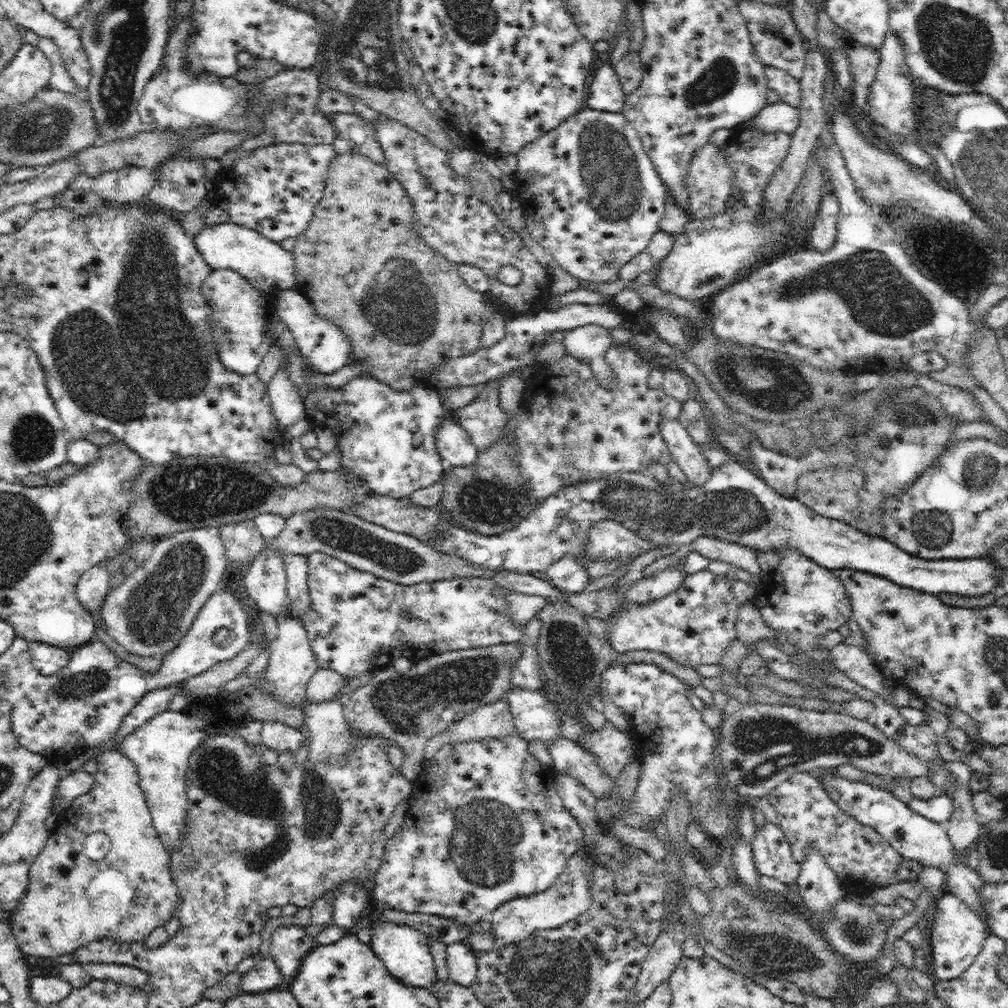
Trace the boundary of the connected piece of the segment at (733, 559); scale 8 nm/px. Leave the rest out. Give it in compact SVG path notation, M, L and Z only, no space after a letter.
M703 536L695 538L690 545L691 551L702 553L712 560L720 560L731 564L732 569L743 568L753 577L762 575L760 564L756 561L756 552L744 545L728 542L724 539Z

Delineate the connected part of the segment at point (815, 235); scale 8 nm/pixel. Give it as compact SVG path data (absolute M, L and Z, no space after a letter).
M828 187L822 196L817 216L814 219L813 227L808 236L812 248L820 252L826 252L826 250L830 250L834 246L839 214L840 203L838 203L838 197Z

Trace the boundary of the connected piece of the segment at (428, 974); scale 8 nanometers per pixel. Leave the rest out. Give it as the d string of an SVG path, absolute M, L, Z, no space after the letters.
M380 919L371 925L372 950L379 956L390 974L406 986L433 989L436 980L436 966L428 946L429 937L422 931L408 925L394 924Z

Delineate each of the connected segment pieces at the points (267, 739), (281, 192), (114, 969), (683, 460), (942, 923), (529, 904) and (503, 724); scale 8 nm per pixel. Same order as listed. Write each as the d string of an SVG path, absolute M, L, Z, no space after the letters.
M263 721L262 746L281 754L284 750L293 754L302 747L307 734L300 728L288 726L280 721Z
M300 143L294 144L275 144L270 146L264 146L264 148L258 148L257 150L252 150L248 154L244 153L244 156L240 156L232 168L224 169L222 171L228 172L228 183L224 185L219 192L214 196L213 201L219 208L225 211L229 215L228 221L231 223L242 225L248 227L249 229L255 230L260 234L264 235L266 238L273 240L274 242L282 242L285 238L296 238L299 234L302 234L310 221L312 220L314 210L316 206L320 203L323 198L324 188L327 182L328 168L330 167L332 158L335 158L338 154L334 151L332 145L322 145L322 144L312 144L304 145Z
M86 963L82 965L93 978L110 978L124 986L140 988L148 982L148 975L135 966L127 964Z
M665 419L660 425L660 433L670 449L673 460L686 474L687 480L693 484L704 484L712 468L686 427L678 419Z
M944 891L936 902L936 914L932 920L929 937L933 958L933 964L930 964L930 975L935 979L952 980L958 978L975 961L989 931L983 919L962 899Z
M576 853L568 860L564 872L554 881L551 888L528 897L516 897L504 902L489 915L494 938L504 938L509 945L514 944L538 929L555 929L571 920L577 919L592 905L590 876L593 866L585 863L581 853Z
M498 699L496 702L478 706L462 720L451 723L444 732L434 734L426 744L425 759L432 759L446 744L509 737L514 733L515 724L507 700Z

